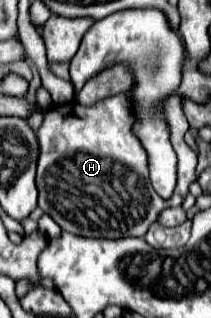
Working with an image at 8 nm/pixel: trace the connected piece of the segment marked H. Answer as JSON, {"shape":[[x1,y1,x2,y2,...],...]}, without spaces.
{"shape":[[127,93,107,97,105,101,99,101,93,107,83,107,77,103,69,105,53,105,53,109,47,109,43,115,43,123,37,129,37,141,39,141,39,159,37,159,37,191,39,191,39,207,59,223,63,231,69,231,79,237,103,237,103,239,121,239,121,237,143,237,151,223,155,223,157,213,165,207,179,207,183,203,183,197,187,195,187,187,191,181,195,181,195,151,183,141,185,131,189,129,185,113,183,113,183,97,173,95,165,103,165,113,169,121,169,129,173,131,173,147,177,153,177,187,171,195,171,199,161,199,155,189,149,185,149,173,147,173,147,157,141,149,141,143,133,139,131,135,131,117,129,117,129,99]]}

